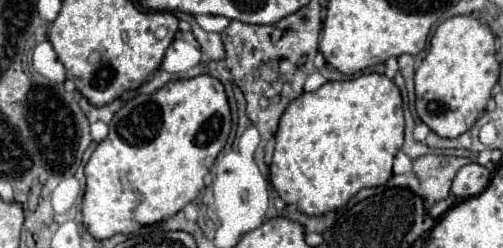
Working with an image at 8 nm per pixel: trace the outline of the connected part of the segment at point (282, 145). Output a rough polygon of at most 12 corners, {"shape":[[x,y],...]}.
{"shape":[[326,82],[280,116],[270,182],[308,216],[384,186],[398,86]]}

